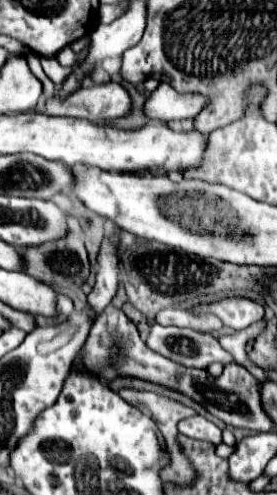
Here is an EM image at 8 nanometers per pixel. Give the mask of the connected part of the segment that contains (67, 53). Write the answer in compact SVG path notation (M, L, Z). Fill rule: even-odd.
M89 46L81 53L76 54L69 49L69 47L65 47L63 51L59 51L59 53L57 53L57 59L59 59L59 63L61 63L63 67L70 67L74 64L82 63L88 54L88 49Z

